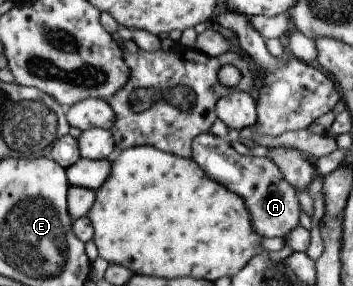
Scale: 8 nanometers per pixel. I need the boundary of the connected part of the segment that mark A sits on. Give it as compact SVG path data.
M204 132L198 134L195 138L192 138L192 143L190 144L190 158L191 160L205 173L205 176L220 184L223 188L229 190L233 194L240 197L240 200L246 206L246 212L248 212L250 226L252 230L262 238L276 238L284 237L286 234L290 234L290 230L294 226L299 224L300 216L300 204L298 204L298 199L294 188L284 180L278 166L269 160L268 157L249 157L240 156L229 144L227 137L218 138L210 132Z

